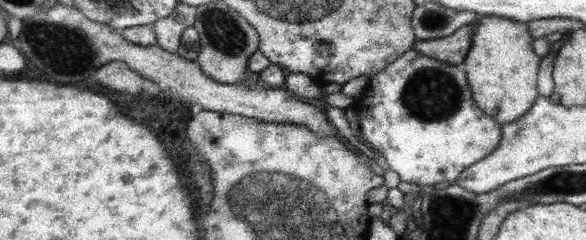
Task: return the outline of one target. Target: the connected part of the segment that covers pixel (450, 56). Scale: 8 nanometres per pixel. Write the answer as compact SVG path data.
M474 24L461 26L453 34L433 40L416 40L413 49L435 60L462 67L471 46Z

